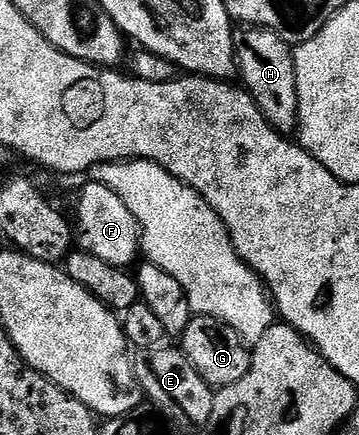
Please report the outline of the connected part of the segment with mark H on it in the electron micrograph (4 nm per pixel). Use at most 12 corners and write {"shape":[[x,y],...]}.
{"shape":[[234,30],[242,88],[278,133],[299,127],[292,46]]}

